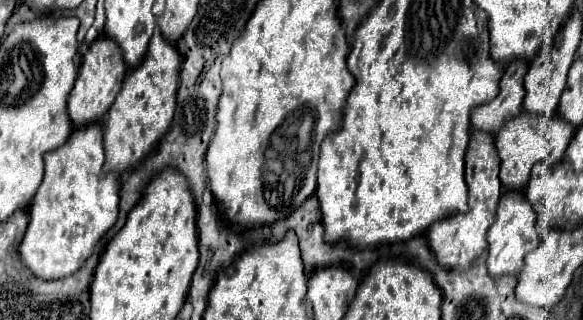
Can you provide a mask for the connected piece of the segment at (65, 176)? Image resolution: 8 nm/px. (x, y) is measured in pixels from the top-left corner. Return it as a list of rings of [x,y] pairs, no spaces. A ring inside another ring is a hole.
[[[87,124],[69,140],[45,154],[45,176],[31,202],[29,226],[19,246],[23,264],[39,278],[53,280],[75,274],[93,254],[99,238],[115,224],[119,212],[119,180],[103,172],[103,128]]]

